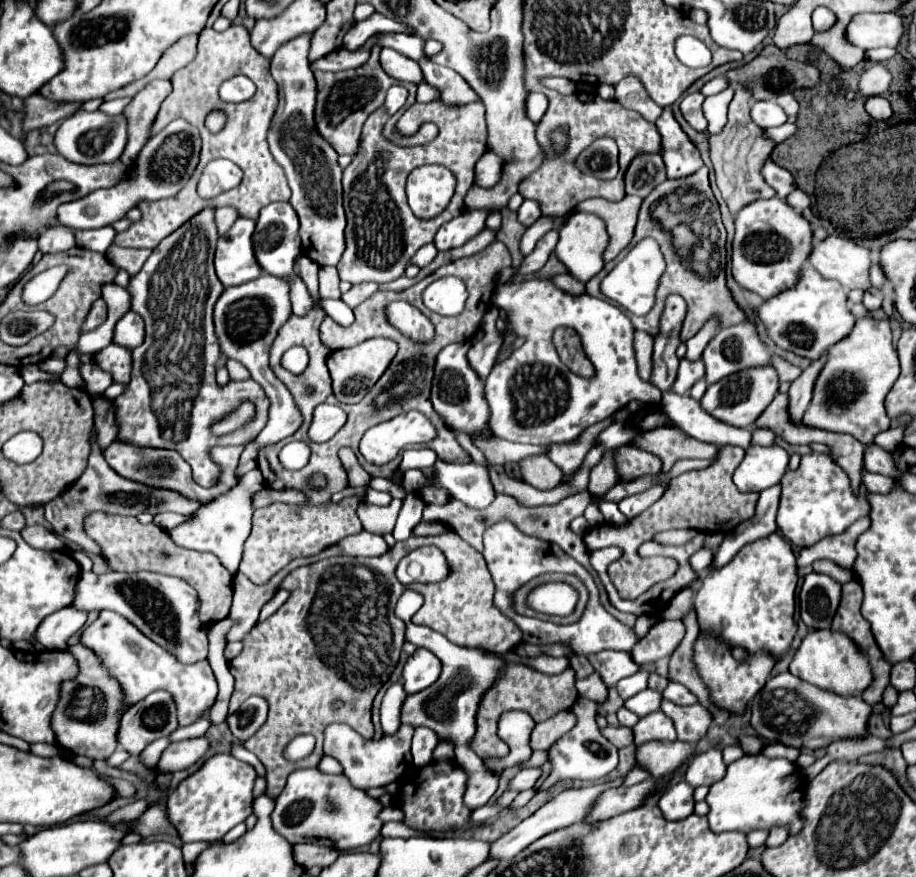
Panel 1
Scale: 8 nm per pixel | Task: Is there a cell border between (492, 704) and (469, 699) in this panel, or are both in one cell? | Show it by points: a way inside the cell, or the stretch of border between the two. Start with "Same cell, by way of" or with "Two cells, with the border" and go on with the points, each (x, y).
Two cells, with the border (484, 760), (470, 748), (471, 741), (476, 733), (477, 713), (483, 697), (500, 680), (509, 663)

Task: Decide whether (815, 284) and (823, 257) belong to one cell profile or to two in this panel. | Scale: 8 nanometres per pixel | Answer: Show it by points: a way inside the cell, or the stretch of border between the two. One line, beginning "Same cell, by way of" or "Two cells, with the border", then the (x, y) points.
Two cells, with the border (808, 262), (823, 277), (839, 281), (839, 283), (843, 285), (843, 287), (846, 287), (849, 291)

